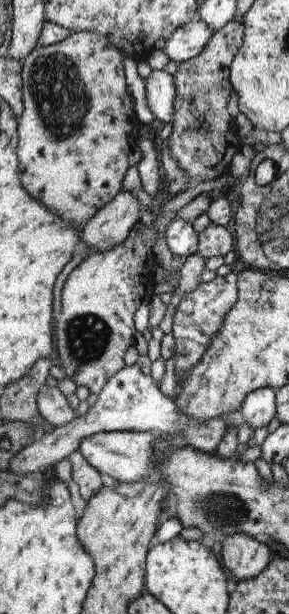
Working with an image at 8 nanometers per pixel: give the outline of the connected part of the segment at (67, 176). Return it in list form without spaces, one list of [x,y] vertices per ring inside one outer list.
[[[78,31],[67,33],[61,41],[54,44],[32,49],[21,61],[23,111],[17,118],[18,144],[16,145],[16,156],[18,156],[18,164],[20,164],[20,182],[22,182],[22,188],[28,192],[28,196],[42,202],[46,208],[52,209],[60,220],[68,222],[74,228],[84,227],[84,224],[99,208],[110,202],[116,194],[122,192],[122,179],[129,168],[127,157],[131,152],[132,141],[140,128],[140,122],[132,110],[132,97],[126,89],[121,55],[121,51],[102,34]]]

